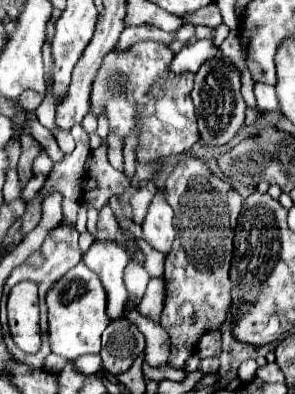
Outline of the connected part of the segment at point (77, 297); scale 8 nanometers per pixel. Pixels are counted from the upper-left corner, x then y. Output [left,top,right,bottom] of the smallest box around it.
[46,262,112,362]

